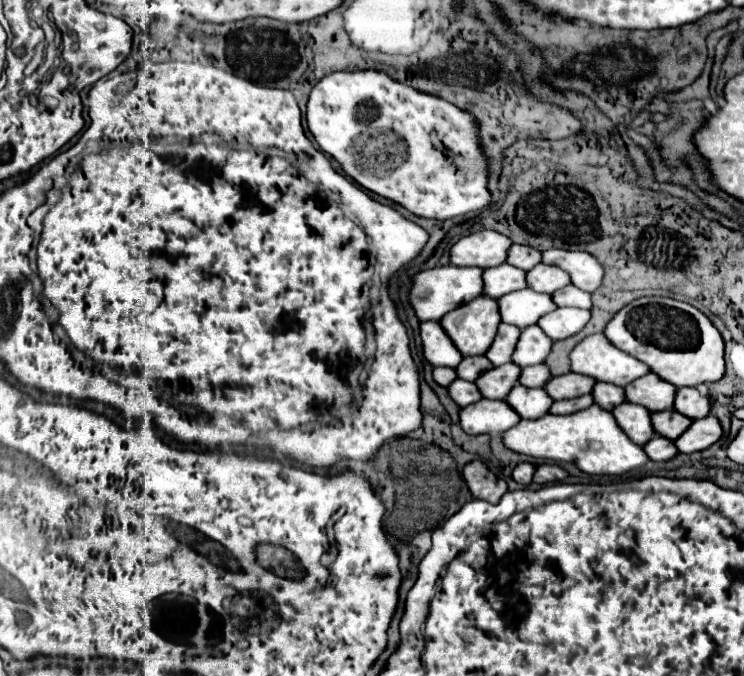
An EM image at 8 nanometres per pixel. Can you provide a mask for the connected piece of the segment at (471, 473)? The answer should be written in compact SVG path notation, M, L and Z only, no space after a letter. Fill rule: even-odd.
M470 462L464 466L462 476L472 492L474 498L498 504L500 498L506 494L508 486L504 480L496 478L482 462Z

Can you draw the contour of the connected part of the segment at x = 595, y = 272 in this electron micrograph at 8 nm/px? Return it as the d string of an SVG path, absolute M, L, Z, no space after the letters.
M546 250L542 252L542 262L558 266L564 272L568 272L570 282L584 292L594 292L596 288L600 288L604 278L602 264L588 252Z

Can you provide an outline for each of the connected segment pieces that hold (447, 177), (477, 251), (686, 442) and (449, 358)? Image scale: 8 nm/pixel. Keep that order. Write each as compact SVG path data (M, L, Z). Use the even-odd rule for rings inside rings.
M332 72L332 74L324 76L312 88L306 120L308 120L308 128L310 128L312 136L316 138L318 146L324 152L328 152L344 168L344 172L348 176L352 176L362 188L366 188L390 202L400 204L414 216L448 220L448 218L454 218L454 216L460 216L460 214L466 214L472 210L486 208L490 204L486 160L482 158L480 146L476 142L478 140L476 132L474 132L476 124L472 124L472 118L466 112L462 112L460 108L456 108L454 104L450 104L442 98L436 98L436 96L418 92L410 86L398 84L384 72ZM432 132L436 134L436 138L442 142L442 146L448 152L464 158L468 162L468 166L462 170L456 170L452 166L452 160L432 146L432 138L430 138Z
M478 230L470 236L460 238L450 248L450 264L486 264L486 268L500 266L506 260L510 246L512 242L508 240L508 236L494 230Z
M706 416L696 420L694 424L688 426L688 430L684 434L678 436L678 440L674 442L680 454L692 454L692 452L700 452L708 446L712 446L716 440L720 440L722 436L722 428L720 422L716 420L716 416Z
M438 322L420 324L420 338L422 338L424 358L432 366L456 368L460 364L462 354L458 352L458 348L452 344L452 340L446 336L446 332Z

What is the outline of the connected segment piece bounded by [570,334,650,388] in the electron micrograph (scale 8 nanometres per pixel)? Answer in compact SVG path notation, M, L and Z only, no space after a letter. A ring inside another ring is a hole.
M592 334L574 346L570 352L570 370L592 376L598 382L612 382L622 388L650 372L646 364L612 346L604 334Z

